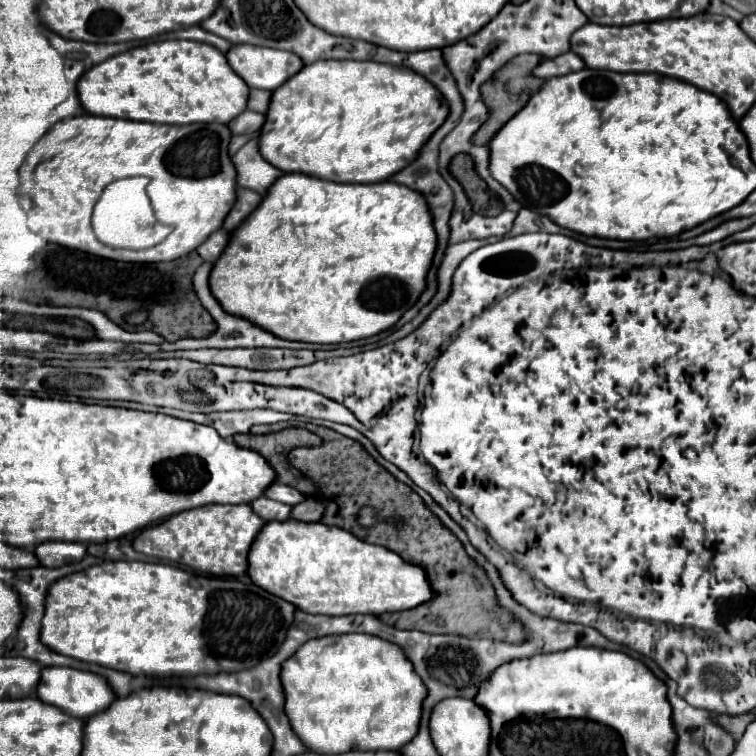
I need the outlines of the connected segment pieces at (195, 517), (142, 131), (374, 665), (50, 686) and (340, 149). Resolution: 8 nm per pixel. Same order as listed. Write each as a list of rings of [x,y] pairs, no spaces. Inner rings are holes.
[[[207,504],[207,506],[179,512],[163,520],[161,524],[143,528],[135,536],[133,548],[153,558],[185,564],[209,576],[235,576],[237,578],[247,572],[249,546],[263,524],[265,522],[259,520],[255,512],[251,512],[249,504],[239,504],[239,506]]]
[[[91,114],[65,118],[57,122],[43,138],[29,150],[21,168],[19,168],[19,186],[17,196],[27,212],[29,228],[45,238],[67,248],[83,250],[95,256],[127,262],[169,262],[193,252],[211,232],[221,228],[223,218],[235,202],[235,168],[227,154],[227,138],[231,132],[225,124],[189,124],[189,126],[163,126],[147,124],[119,118],[97,118]],[[127,176],[147,176],[150,183],[147,193],[155,212],[155,218],[161,224],[171,226],[171,234],[161,244],[147,250],[115,250],[97,240],[91,228],[91,212],[97,204],[101,192],[107,184]]]
[[[371,634],[323,636],[305,642],[287,662],[283,662],[281,686],[285,692],[285,712],[293,732],[297,732],[307,750],[319,754],[403,748],[419,730],[421,704],[427,692],[403,650],[393,642],[385,642]]]
[[[43,668],[35,694],[45,704],[57,706],[59,710],[63,710],[75,718],[89,718],[95,712],[101,712],[103,708],[107,708],[107,704],[111,704],[111,700],[115,700],[113,690],[109,688],[109,684],[103,676],[85,672],[85,670],[75,670],[75,668]]]
[[[319,60],[303,66],[283,88],[273,92],[259,134],[259,152],[283,172],[299,172],[329,182],[383,182],[415,156],[415,148],[439,128],[443,116],[447,116],[447,104],[443,104],[439,92],[409,68],[379,62]]]

